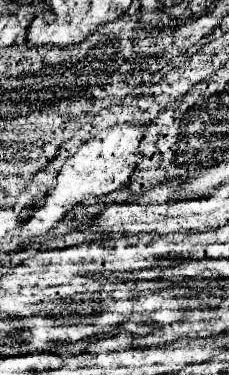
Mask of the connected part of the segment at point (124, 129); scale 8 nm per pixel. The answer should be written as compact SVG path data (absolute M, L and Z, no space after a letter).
M122 125L122 127L112 127L102 133L98 133L94 139L82 143L76 151L74 157L70 157L62 171L58 173L54 189L46 195L44 205L34 209L34 215L22 223L20 229L20 239L34 239L40 235L46 235L52 227L56 227L68 211L72 211L78 203L82 203L86 197L104 197L120 187L124 187L140 159L138 143L144 137L142 127L138 125Z

